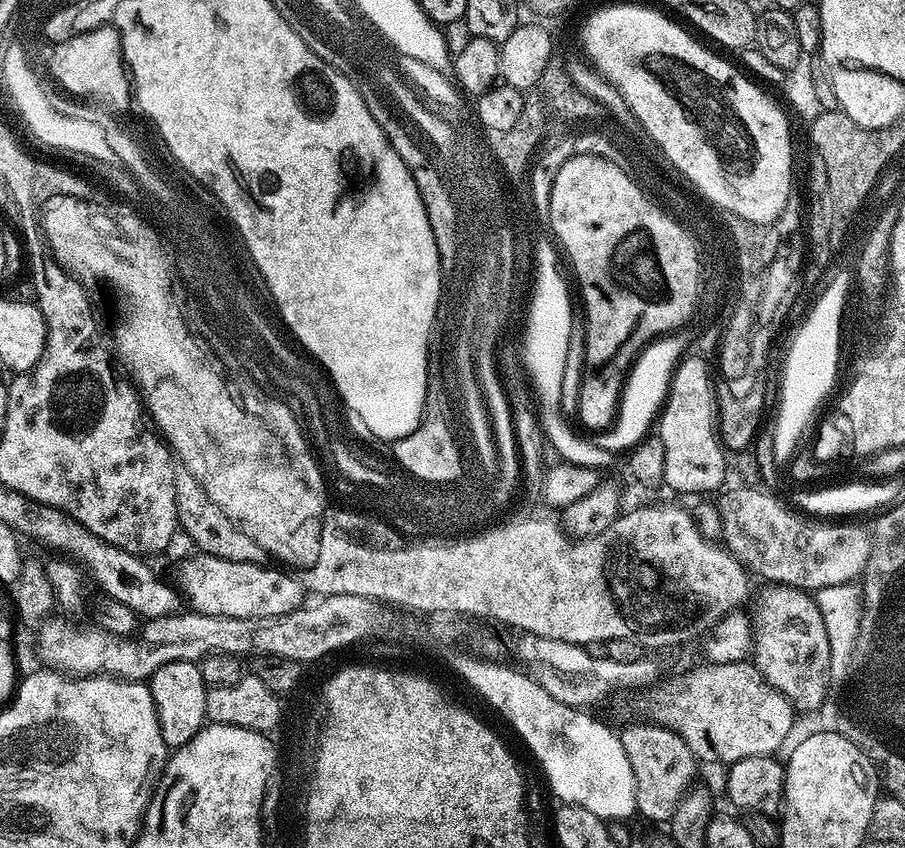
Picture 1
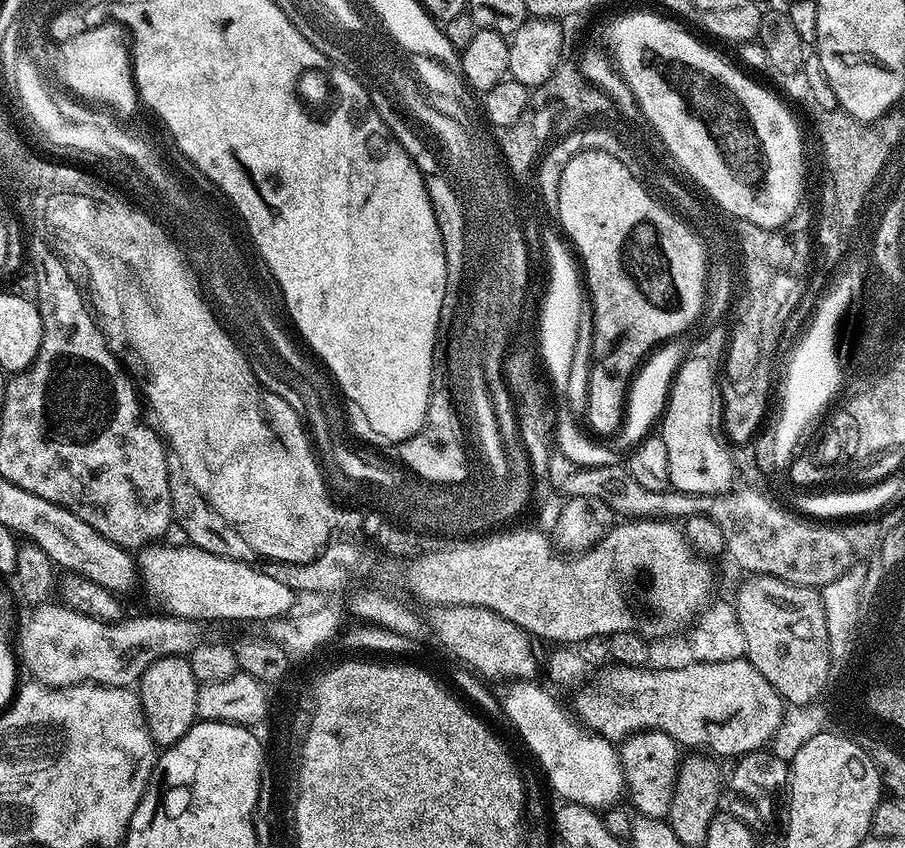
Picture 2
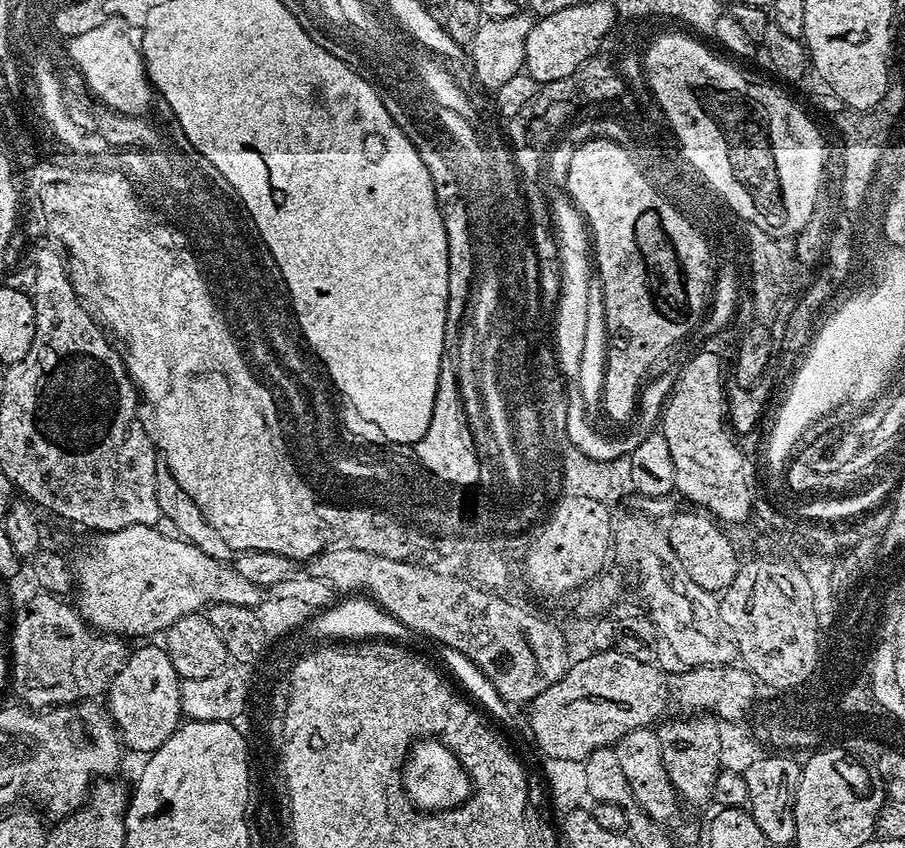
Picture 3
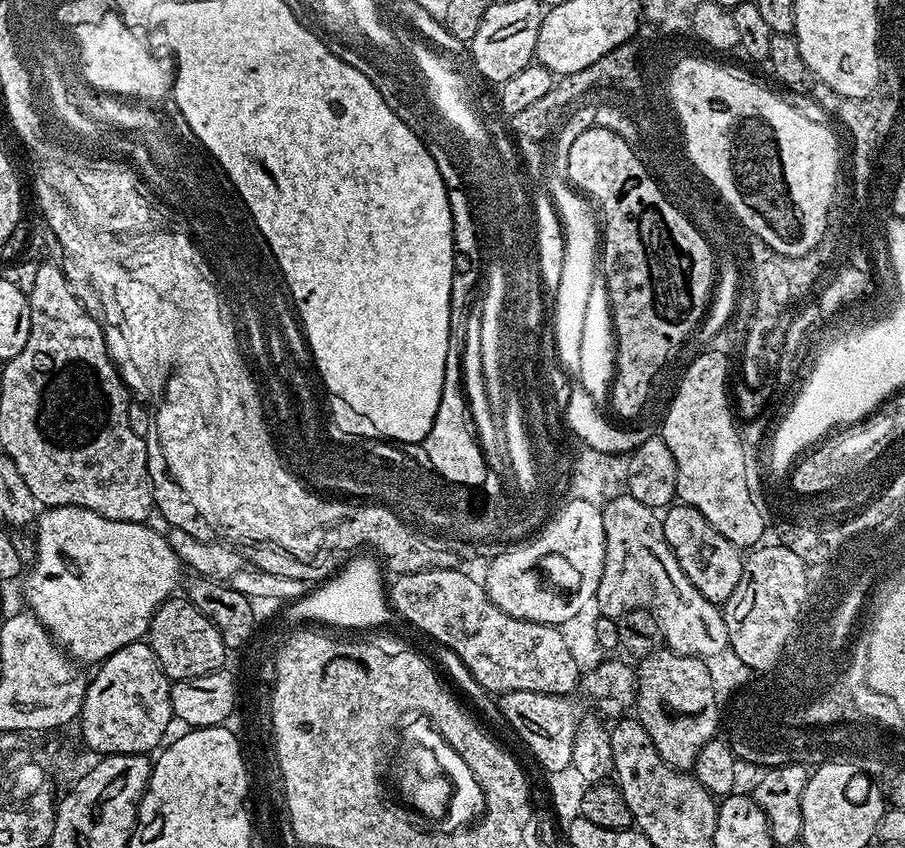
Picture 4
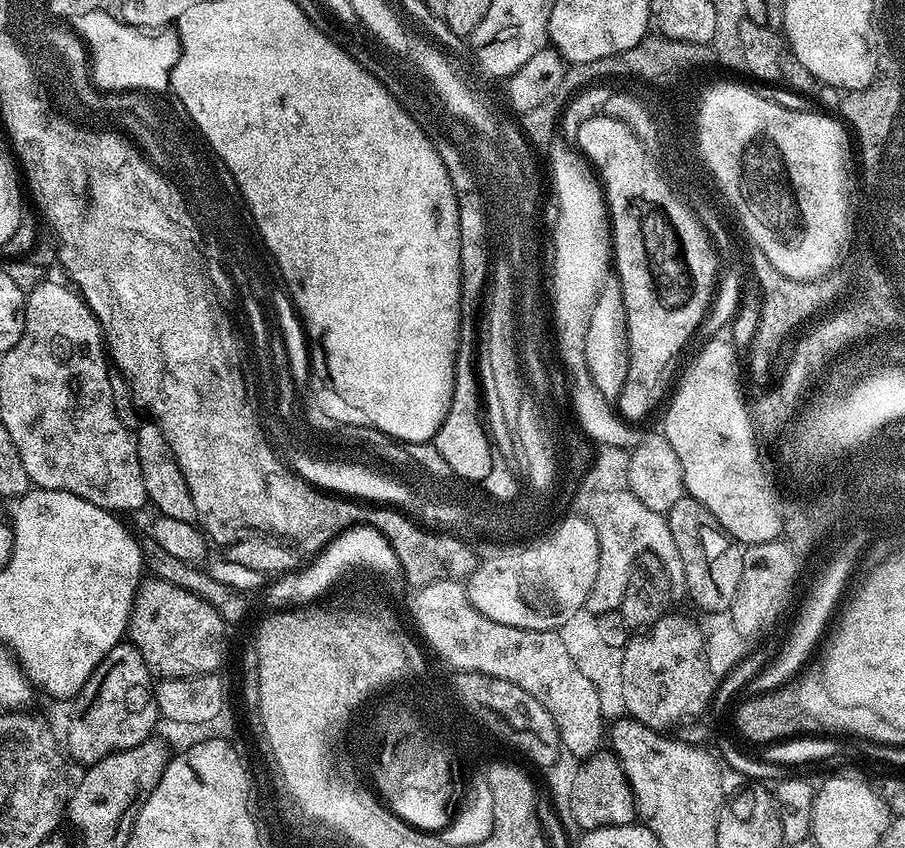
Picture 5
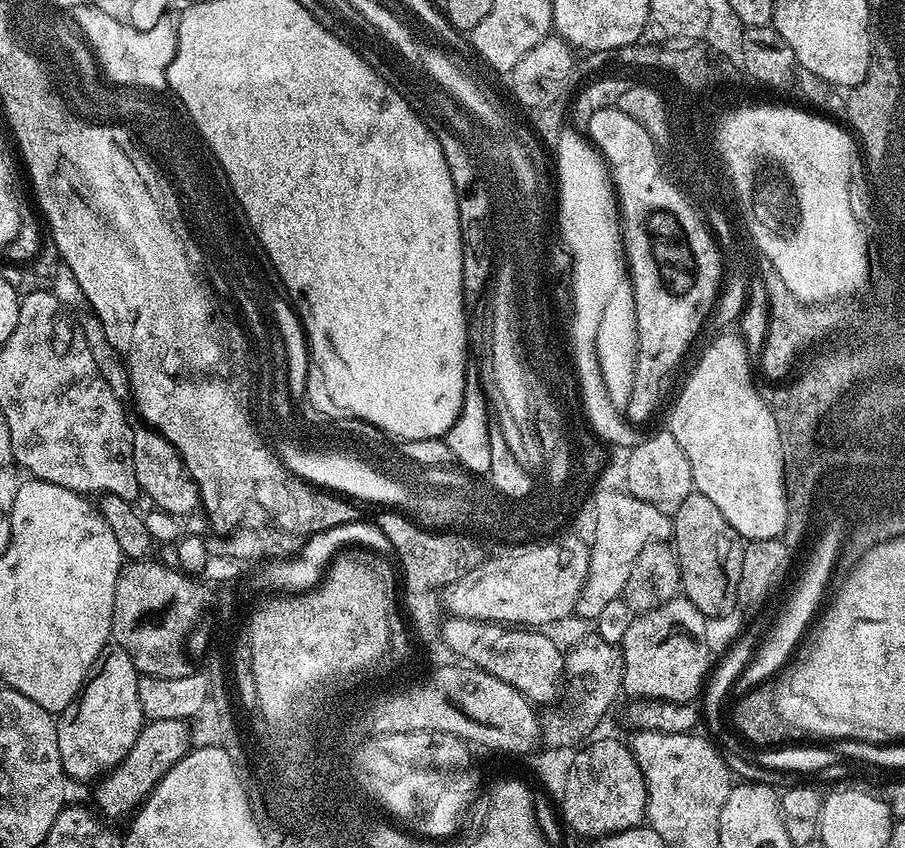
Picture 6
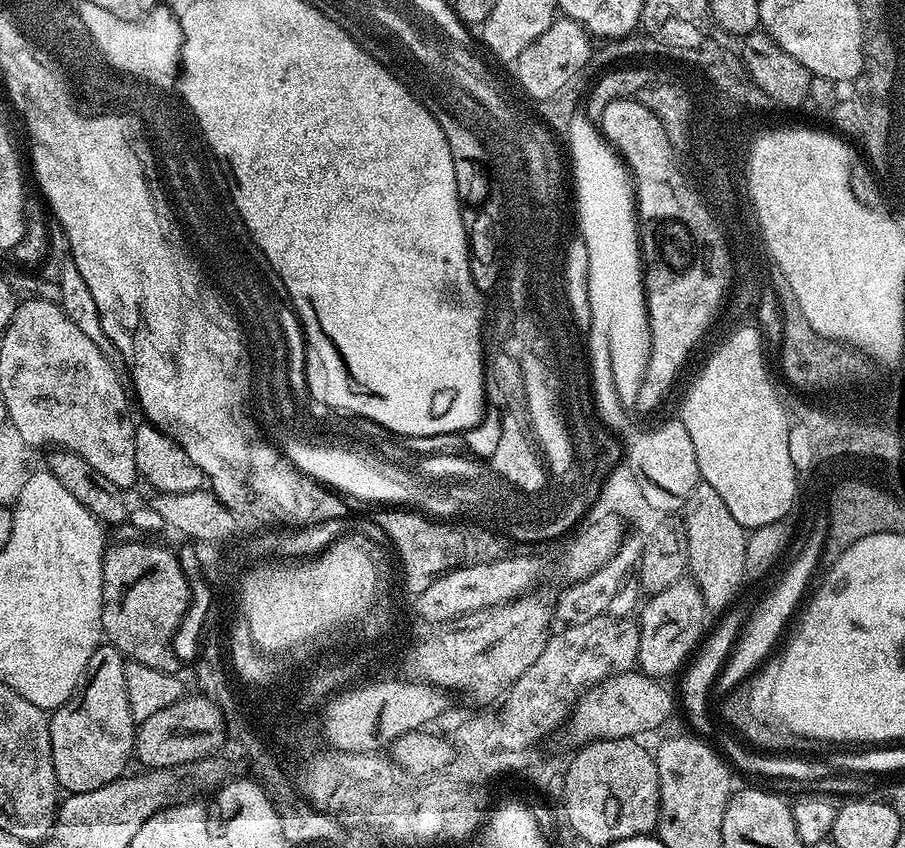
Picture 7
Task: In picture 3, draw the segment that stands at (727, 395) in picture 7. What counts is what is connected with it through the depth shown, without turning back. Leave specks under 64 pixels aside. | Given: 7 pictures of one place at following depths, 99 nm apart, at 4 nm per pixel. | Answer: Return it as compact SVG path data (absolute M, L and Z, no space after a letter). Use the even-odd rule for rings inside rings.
M692 356L687 362L688 365L685 366L684 373L679 373L675 389L662 412L662 431L666 442L670 442L670 454L674 457L675 491L681 492L692 503L689 505L711 514L717 521L725 525L743 525L748 518L746 484L753 479L754 472L752 468L743 469L742 454L745 449L732 441L734 436L726 423L726 384L724 380L720 381L721 357L700 356L700 359L697 359Z

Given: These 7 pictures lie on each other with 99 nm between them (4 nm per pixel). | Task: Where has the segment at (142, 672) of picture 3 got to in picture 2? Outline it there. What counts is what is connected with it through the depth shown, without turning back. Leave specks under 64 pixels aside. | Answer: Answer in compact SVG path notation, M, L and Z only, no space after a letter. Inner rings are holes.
M164 656L144 671L138 681L138 697L152 743L167 746L178 742L197 723L196 689L198 682L194 670L184 656Z

